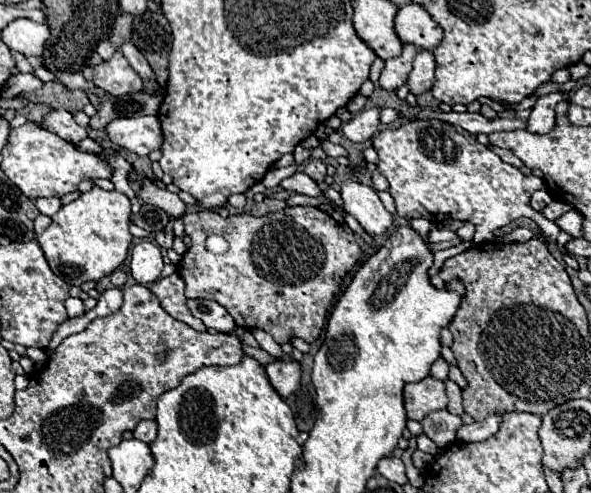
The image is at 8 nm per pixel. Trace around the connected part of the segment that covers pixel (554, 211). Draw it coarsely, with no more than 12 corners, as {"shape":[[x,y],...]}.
{"shape":[[552,201],[544,207],[542,215],[550,221],[566,211],[572,211],[572,203]]}

